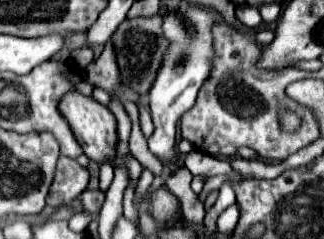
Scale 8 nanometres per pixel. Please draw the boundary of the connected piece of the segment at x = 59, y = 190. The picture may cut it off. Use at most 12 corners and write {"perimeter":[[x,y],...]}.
{"perimeter":[[61,156],[47,204],[59,208],[89,184],[87,168]]}

